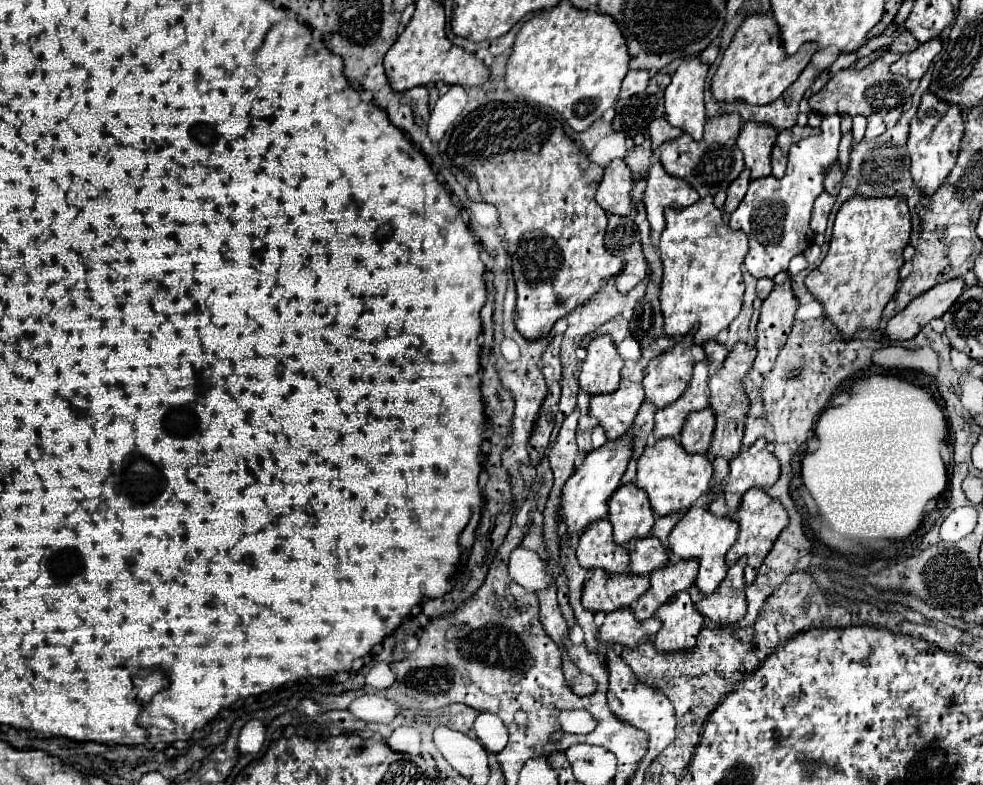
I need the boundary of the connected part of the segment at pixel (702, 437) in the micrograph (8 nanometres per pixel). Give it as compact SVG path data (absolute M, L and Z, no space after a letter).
M711 408L689 414L683 432L681 432L681 444L689 454L705 454L711 446L715 430L715 414Z

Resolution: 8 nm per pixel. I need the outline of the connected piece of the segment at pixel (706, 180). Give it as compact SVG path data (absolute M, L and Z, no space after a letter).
M721 114L721 116L715 116L715 118L707 118L705 134L703 134L701 142L693 140L689 134L681 134L679 138L675 138L675 142L665 142L659 148L661 150L663 168L671 176L689 182L699 192L699 196L707 196L707 194L715 196L717 192L727 190L729 184L745 168L743 154L741 154L739 148L735 148L741 124L743 122L741 122L739 114Z

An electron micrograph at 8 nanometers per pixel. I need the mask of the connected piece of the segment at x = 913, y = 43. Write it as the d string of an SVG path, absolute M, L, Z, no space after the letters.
M901 32L893 42L891 42L891 46L889 46L889 50L891 52L899 52L899 54L905 54L905 52L911 52L911 50L915 50L919 46L919 42L911 36L911 34L907 34L907 32Z

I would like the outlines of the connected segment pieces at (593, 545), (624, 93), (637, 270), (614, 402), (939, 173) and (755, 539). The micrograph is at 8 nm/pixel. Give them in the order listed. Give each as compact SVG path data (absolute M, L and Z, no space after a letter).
M607 518L593 522L587 532L579 536L577 560L583 568L603 568L611 574L629 570L629 554L623 546L615 546L611 522Z
M629 70L629 74L623 80L623 88L621 88L621 98L629 98L635 96L639 92L643 92L647 88L649 82L649 72L647 70Z
M609 216L609 226L605 234L605 248L623 260L623 270L615 278L621 292L629 292L647 276L647 260L641 250L639 230L633 218Z
M627 362L621 376L621 386L613 394L593 396L591 398L591 414L597 418L597 422L605 428L609 440L615 440L623 436L631 424L633 418L639 412L639 406L645 400L643 394L643 366L647 362Z
M929 90L921 96L919 110L911 120L907 148L911 154L913 182L923 194L933 196L935 190L943 184L943 180L951 172L951 168L955 166L963 130L965 130L963 112L959 110L959 106L947 106L947 102L939 102L939 98L935 98L935 94L929 94Z
M751 488L741 502L741 508L737 512L739 516L739 538L737 542L729 548L727 552L727 564L733 564L737 558L747 556L747 566L745 566L745 582L751 584L759 572L759 566L763 564L765 556L769 554L771 546L775 544L777 536L781 530L789 524L789 514L783 508L783 504L777 498L771 498L765 490L761 488Z

